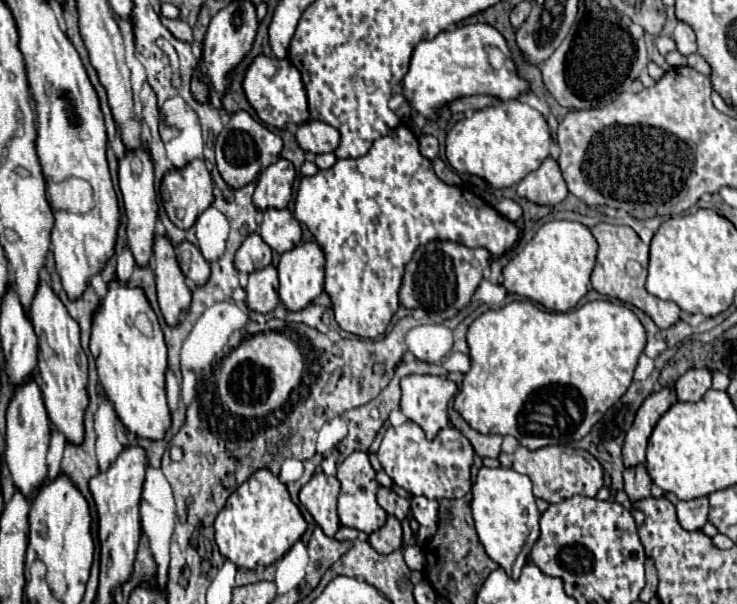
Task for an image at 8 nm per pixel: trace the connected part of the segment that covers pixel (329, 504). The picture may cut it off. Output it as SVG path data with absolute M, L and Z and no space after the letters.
M324 473L312 475L312 479L300 489L300 503L310 511L314 521L320 525L320 529L334 537L334 533L340 529L340 521L336 515L336 499L338 499L338 479L328 477Z

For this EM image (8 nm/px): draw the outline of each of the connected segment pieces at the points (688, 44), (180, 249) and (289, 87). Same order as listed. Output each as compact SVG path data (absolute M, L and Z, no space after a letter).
M678 21L676 29L674 29L674 41L676 41L678 51L682 55L688 55L690 51L696 51L696 35L694 35L692 27L688 27L682 21Z
M182 241L180 245L176 245L176 257L178 257L182 273L194 285L206 283L206 279L210 277L210 263L202 257L202 253L196 245L192 245L188 241Z
M262 55L256 57L254 63L246 71L244 93L250 101L250 105L256 109L258 117L276 129L286 129L290 123L302 125L310 119L302 77L300 77L298 69L294 69L294 65L290 65L288 59L274 59L274 57L262 57Z

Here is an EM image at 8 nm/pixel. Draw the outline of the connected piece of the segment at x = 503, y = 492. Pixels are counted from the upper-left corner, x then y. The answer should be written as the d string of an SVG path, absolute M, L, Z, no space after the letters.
M498 467L478 471L476 483L472 485L472 517L488 557L498 563L510 579L518 579L522 567L528 563L532 545L540 537L540 513L536 509L536 497L532 495L532 483L526 475L516 473L514 469Z

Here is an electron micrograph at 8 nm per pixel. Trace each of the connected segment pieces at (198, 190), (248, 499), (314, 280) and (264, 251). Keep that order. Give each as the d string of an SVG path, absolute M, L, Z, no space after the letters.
M194 159L192 163L188 163L182 169L172 169L164 175L162 185L160 185L160 195L162 195L162 205L170 217L170 221L180 227L180 229L190 229L194 225L194 221L198 219L198 215L202 211L206 211L212 201L212 177L206 169L204 159Z
M268 469L256 471L226 501L216 517L216 545L238 569L266 569L278 561L306 531L300 509L292 503L286 485Z
M316 243L286 251L278 263L278 297L286 311L300 311L324 291L324 257Z
M252 233L250 237L246 237L246 241L236 251L234 267L238 271L252 273L252 271L268 267L270 261L272 261L272 249L262 241L258 233Z

